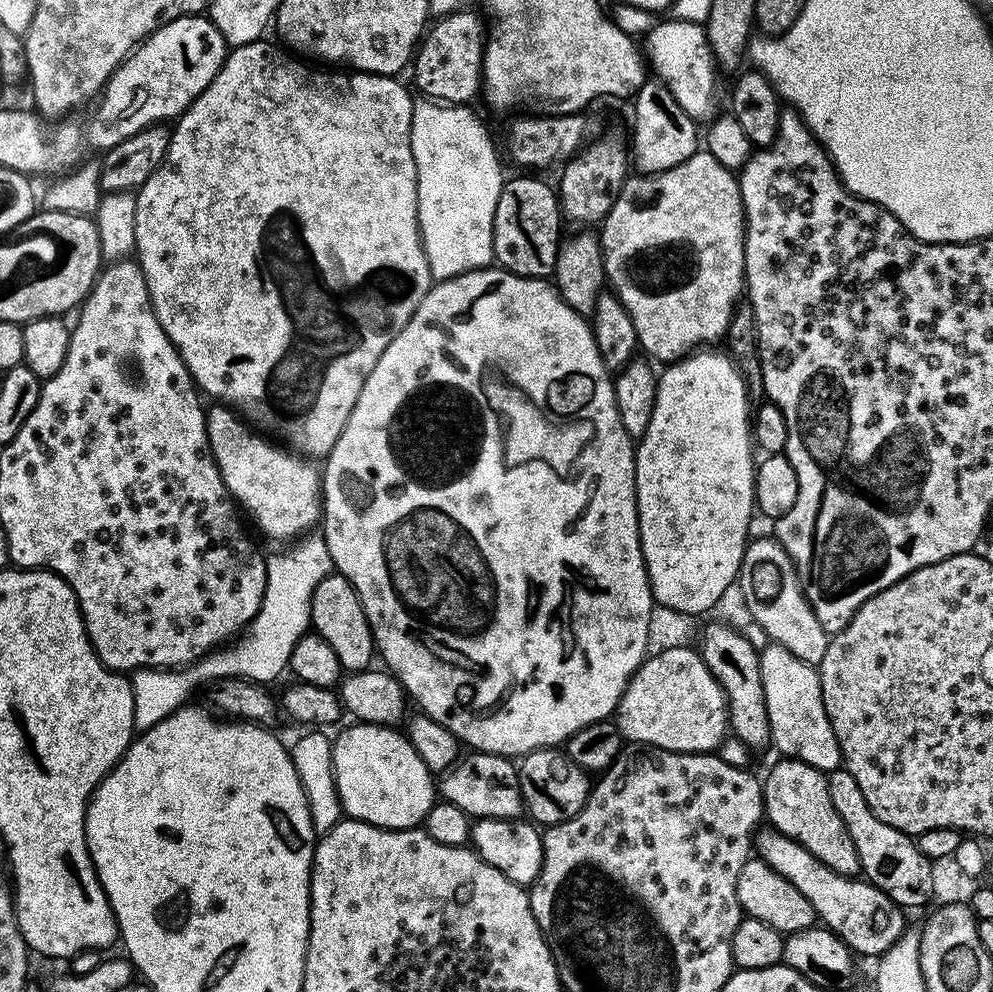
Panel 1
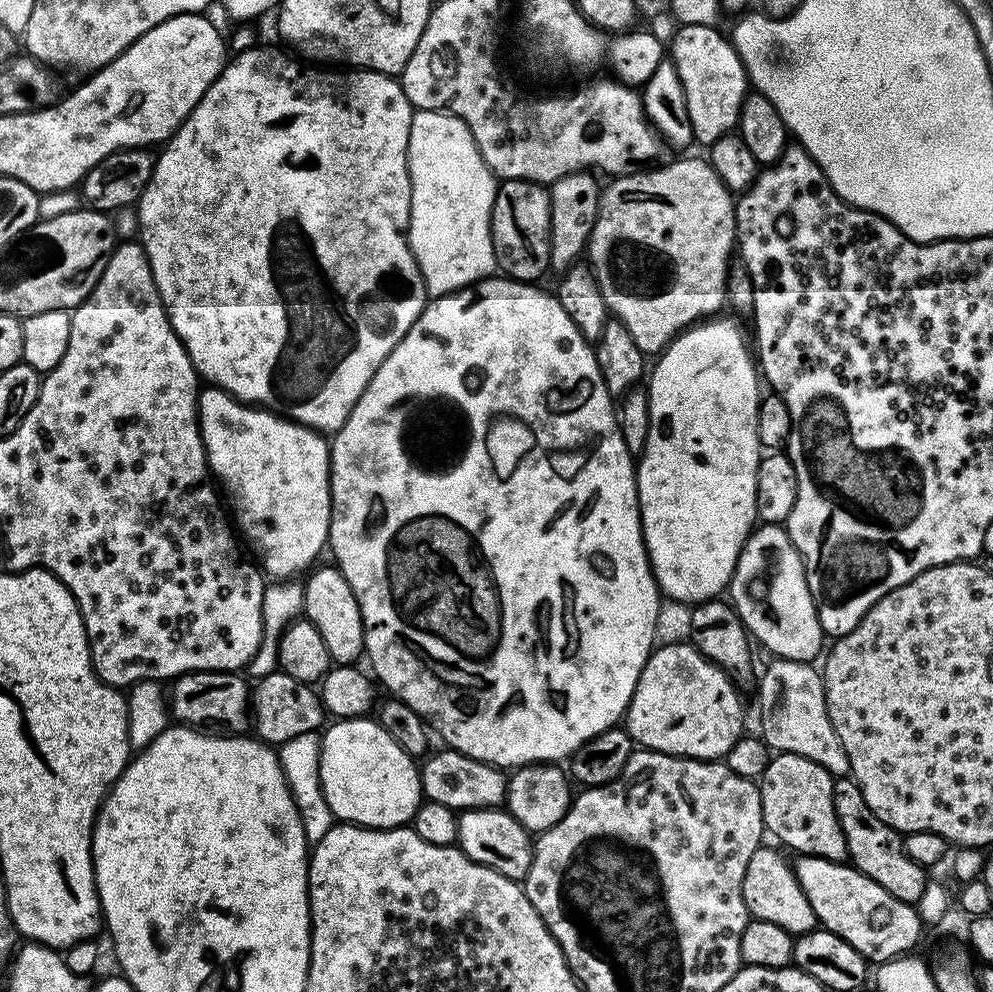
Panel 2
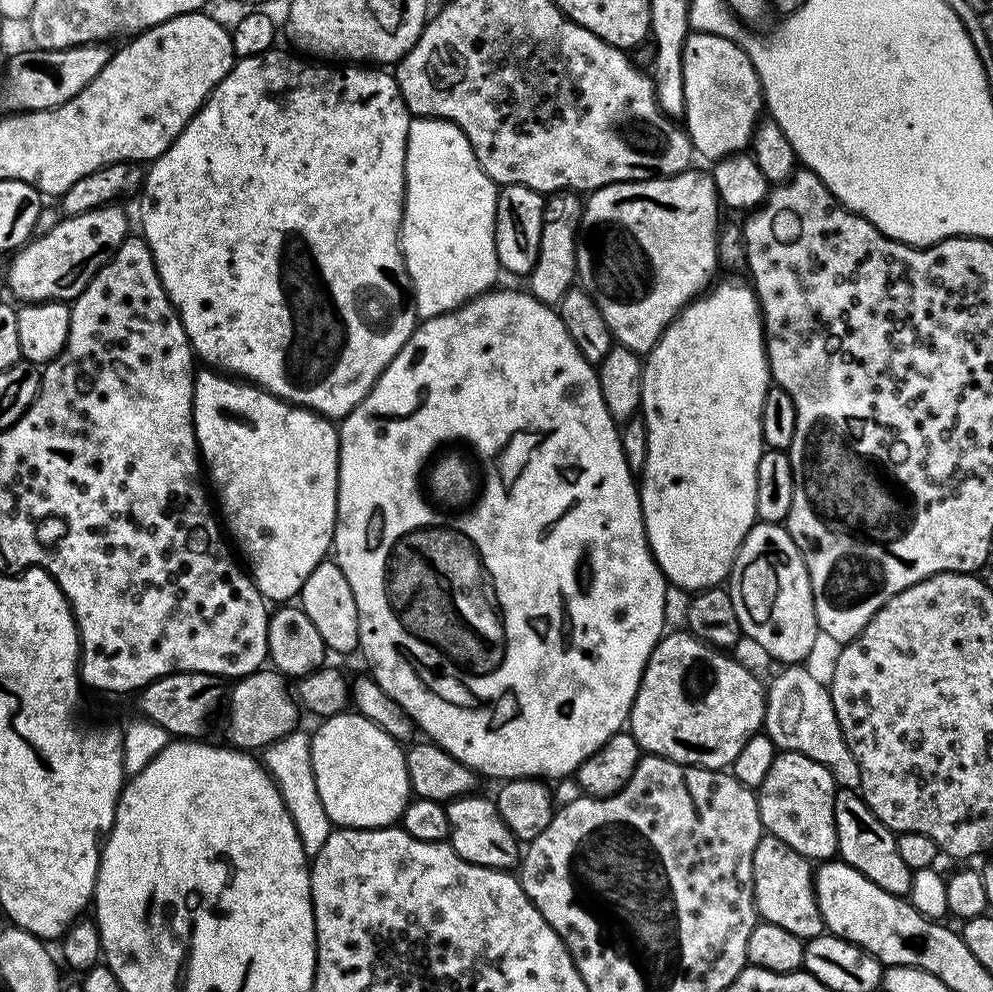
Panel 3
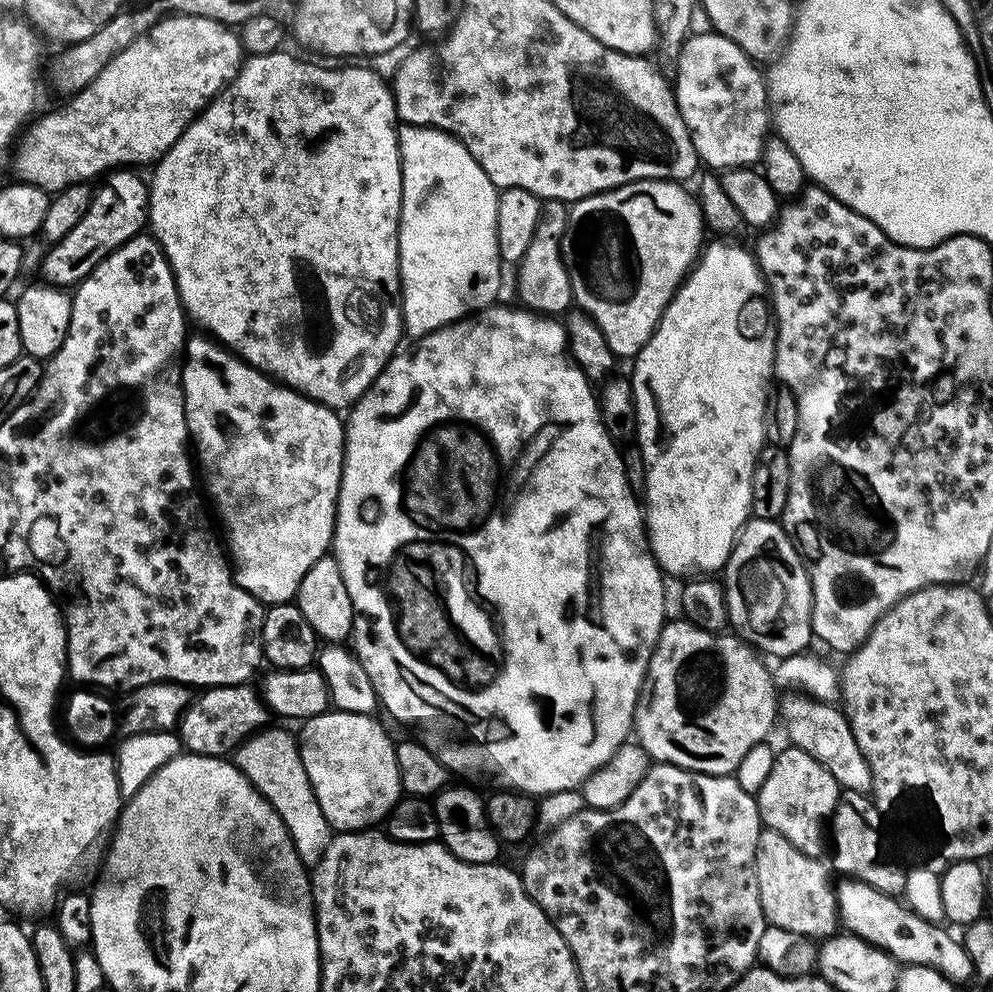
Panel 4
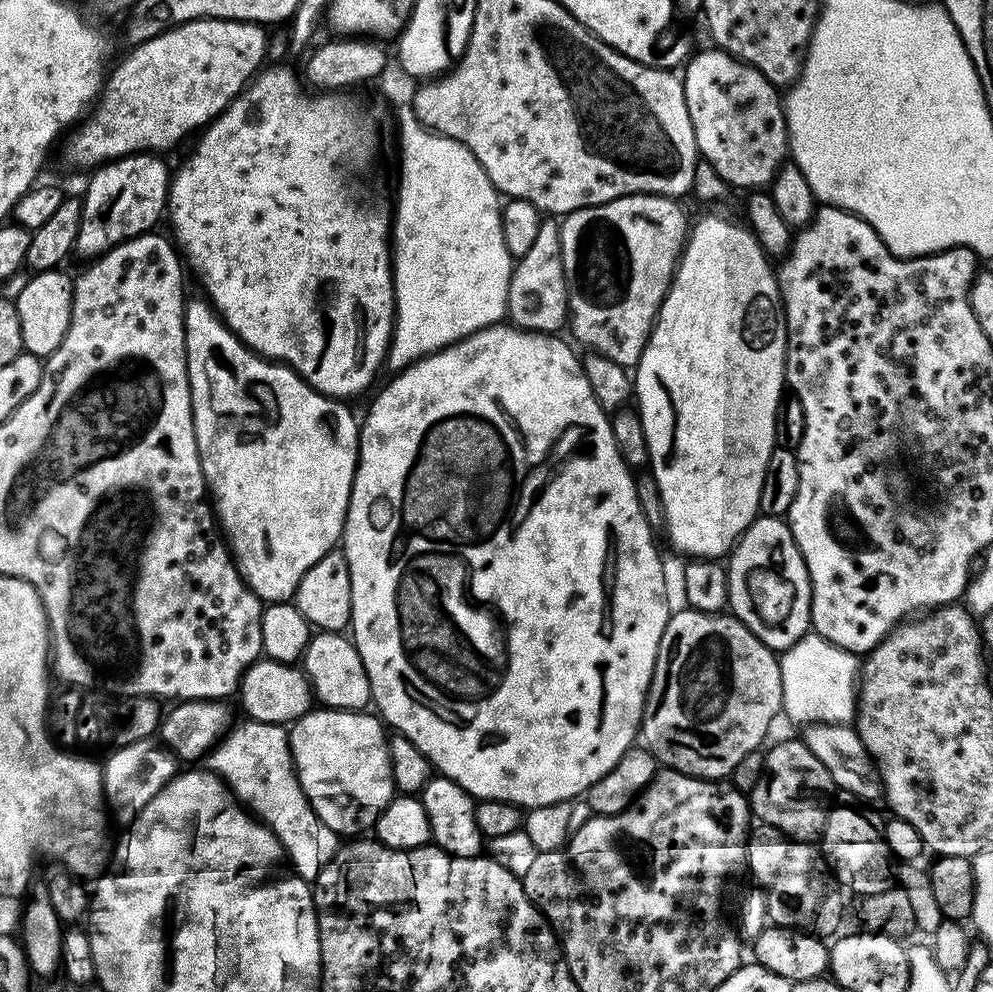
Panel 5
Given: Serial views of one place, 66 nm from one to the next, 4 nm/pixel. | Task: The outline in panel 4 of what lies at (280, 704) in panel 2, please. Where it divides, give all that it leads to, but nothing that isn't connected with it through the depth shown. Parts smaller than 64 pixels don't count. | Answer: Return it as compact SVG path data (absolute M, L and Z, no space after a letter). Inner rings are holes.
M249 683L220 685L217 688L205 689L197 695L188 705L178 723L178 735L185 751L198 753L199 756L225 757L240 746L250 736L261 731L268 723L269 709L260 697L259 691L252 688Z

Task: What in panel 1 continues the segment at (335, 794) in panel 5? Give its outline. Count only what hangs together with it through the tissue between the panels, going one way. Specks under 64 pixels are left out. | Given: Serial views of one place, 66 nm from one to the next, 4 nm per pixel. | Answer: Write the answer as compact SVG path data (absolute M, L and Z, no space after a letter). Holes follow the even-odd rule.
M359 722L351 726L332 740L332 761L343 815L376 828L403 830L423 825L428 811L437 803L438 788L433 772L418 758L418 750L395 727Z

